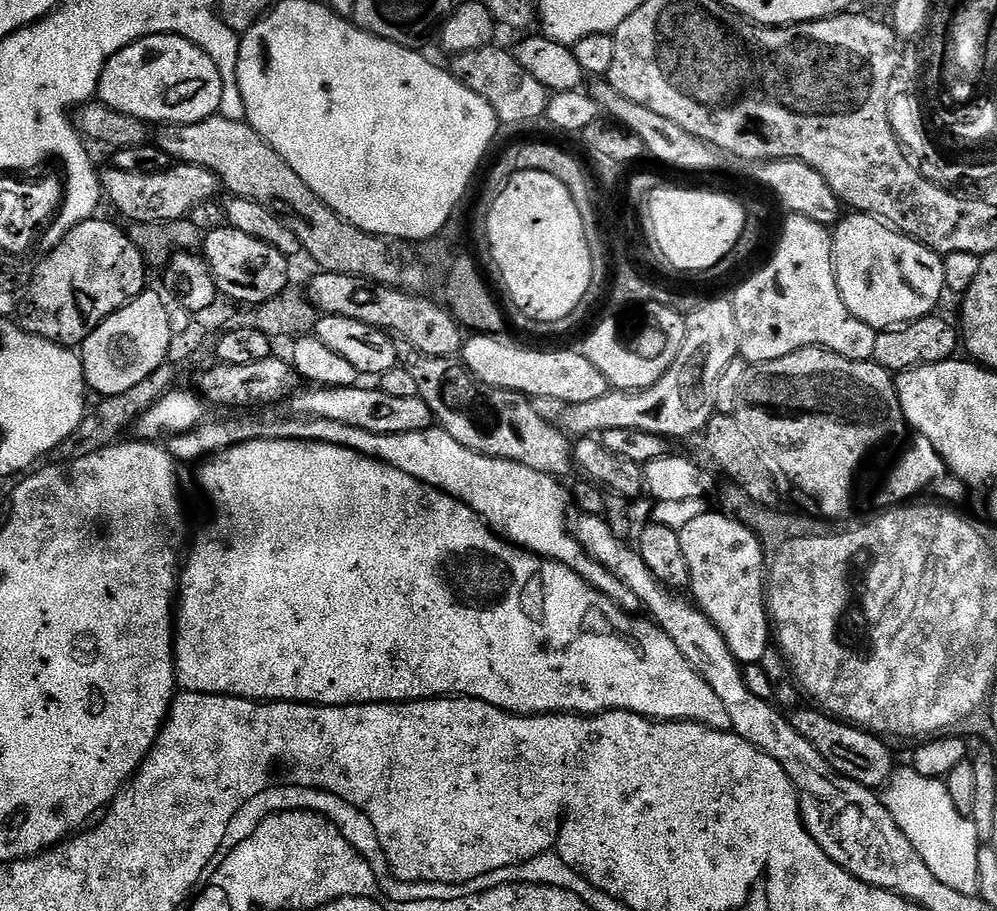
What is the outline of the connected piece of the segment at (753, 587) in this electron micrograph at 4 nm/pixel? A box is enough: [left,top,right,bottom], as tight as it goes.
[679,510,770,665]

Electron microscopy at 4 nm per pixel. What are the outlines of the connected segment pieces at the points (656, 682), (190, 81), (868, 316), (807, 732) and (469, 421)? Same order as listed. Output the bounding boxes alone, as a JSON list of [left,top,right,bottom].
[[174,440,731,732],[99,36,222,126],[832,212,945,329],[790,708,894,790],[410,356,574,478]]

